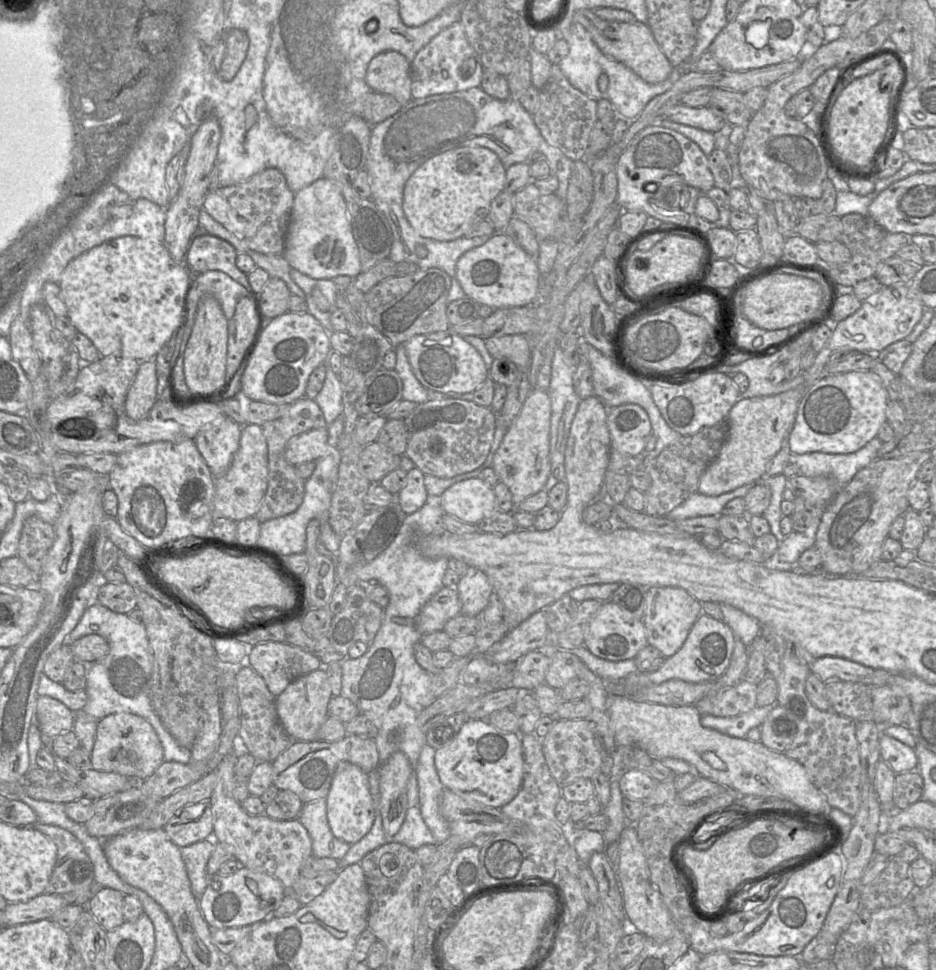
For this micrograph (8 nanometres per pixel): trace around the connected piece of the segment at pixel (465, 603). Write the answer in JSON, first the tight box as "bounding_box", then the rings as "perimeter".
{"bounding_box":[456,567,493,616],"perimeter":[[[469,567],[456,586],[460,601],[461,612],[468,616],[479,616],[486,608],[493,585],[488,576],[478,568]]]}

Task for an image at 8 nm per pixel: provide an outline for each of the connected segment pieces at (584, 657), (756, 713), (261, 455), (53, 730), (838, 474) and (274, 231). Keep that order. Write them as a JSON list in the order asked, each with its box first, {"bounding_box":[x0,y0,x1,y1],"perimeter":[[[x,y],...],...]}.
[{"bounding_box":[568,646,638,681],"perimeter":[[[584,646],[568,650],[568,652],[576,654],[587,668],[604,681],[622,681],[630,674],[638,671],[634,659],[608,661],[595,656]]]},{"bounding_box":[700,705,773,738],"perimeter":[[[773,705],[758,707],[752,710],[730,717],[718,717],[710,714],[702,714],[700,722],[703,727],[717,730],[723,734],[746,738],[747,732],[754,727],[761,726]]]},{"bounding_box":[214,424,268,522],"perimeter":[[[246,424],[241,427],[239,448],[227,471],[215,479],[214,512],[239,522],[258,512],[268,486],[268,448],[262,427]]]},{"bounding_box":[35,696,77,738],"perimeter":[[[38,696],[35,724],[42,735],[54,738],[71,731],[77,714],[59,700],[48,696]]]},{"bounding_box":[790,437,882,489],"perimeter":[[[875,437],[854,453],[810,452],[800,455],[793,454],[790,462],[795,462],[799,466],[801,475],[833,477],[841,489],[852,480],[857,472],[878,458],[878,451],[882,443],[878,437]]]},{"bounding_box":[203,168,294,256],"perimeter":[[[268,168],[241,183],[210,190],[203,208],[250,249],[283,256],[294,196],[284,175],[278,169]]]}]

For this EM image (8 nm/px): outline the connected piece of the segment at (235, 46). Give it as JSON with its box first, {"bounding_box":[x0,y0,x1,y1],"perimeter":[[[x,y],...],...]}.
{"bounding_box":[219,30,249,81],"perimeter":[[[231,30],[226,34],[224,44],[225,53],[219,69],[219,76],[224,81],[231,81],[246,57],[249,38],[242,30]]]}

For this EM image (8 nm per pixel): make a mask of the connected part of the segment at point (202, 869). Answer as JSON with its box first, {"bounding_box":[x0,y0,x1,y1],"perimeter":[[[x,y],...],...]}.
{"bounding_box":[180,839,215,901],"perimeter":[[[206,839],[180,848],[181,856],[191,882],[192,893],[198,901],[209,884],[207,864],[215,849],[215,845],[215,841]]]}

